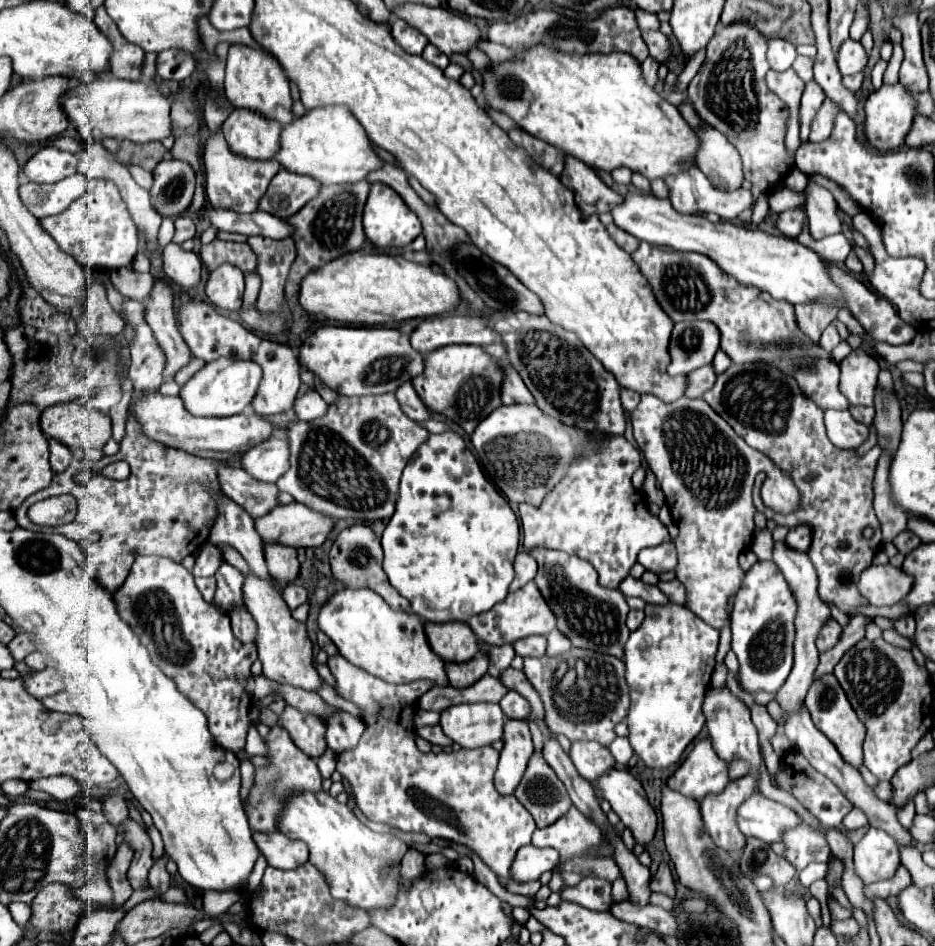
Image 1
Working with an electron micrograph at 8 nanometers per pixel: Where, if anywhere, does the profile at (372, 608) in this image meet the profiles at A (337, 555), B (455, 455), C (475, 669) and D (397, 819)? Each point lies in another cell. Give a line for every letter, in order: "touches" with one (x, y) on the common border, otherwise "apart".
A: touches (378, 594)
B: touches (417, 614)
C: touches (445, 672)
D: touches (382, 678)

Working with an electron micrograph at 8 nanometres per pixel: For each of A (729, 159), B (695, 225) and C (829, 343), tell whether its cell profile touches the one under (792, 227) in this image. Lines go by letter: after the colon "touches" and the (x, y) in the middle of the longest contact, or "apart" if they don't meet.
A: apart
B: touches (786, 237)
C: apart

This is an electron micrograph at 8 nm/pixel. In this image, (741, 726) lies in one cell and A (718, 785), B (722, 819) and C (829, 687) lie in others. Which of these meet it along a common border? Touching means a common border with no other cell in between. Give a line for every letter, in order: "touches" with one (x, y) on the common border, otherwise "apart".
A: touches (716, 752)
B: touches (752, 778)
C: apart

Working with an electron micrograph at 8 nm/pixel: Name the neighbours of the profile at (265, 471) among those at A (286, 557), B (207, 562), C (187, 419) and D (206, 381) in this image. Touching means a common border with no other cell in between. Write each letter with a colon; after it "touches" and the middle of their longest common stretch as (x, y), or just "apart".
A: apart
B: apart
C: touches (260, 443)
D: apart

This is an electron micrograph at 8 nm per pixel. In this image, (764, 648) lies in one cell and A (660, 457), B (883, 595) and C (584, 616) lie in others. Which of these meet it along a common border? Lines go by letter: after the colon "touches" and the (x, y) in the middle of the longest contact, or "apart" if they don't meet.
A: touches (741, 584)
B: apart
C: apart

